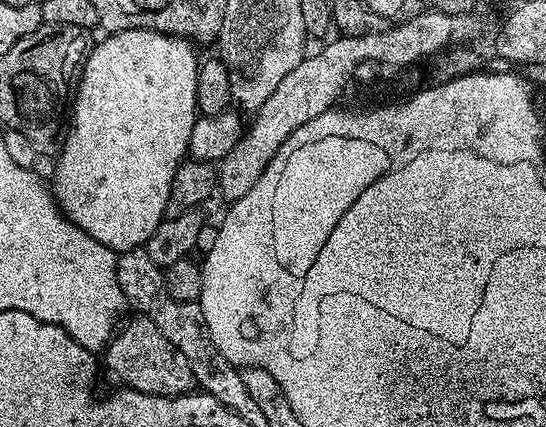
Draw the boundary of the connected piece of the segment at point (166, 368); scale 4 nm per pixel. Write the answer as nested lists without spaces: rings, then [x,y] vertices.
[[[140,316],[134,319],[120,327],[123,340],[119,340],[115,348],[106,348],[104,351],[108,378],[117,383],[117,386],[131,388],[135,392],[147,393],[150,396],[183,396],[192,391],[194,376],[185,354],[161,333],[151,319]]]

